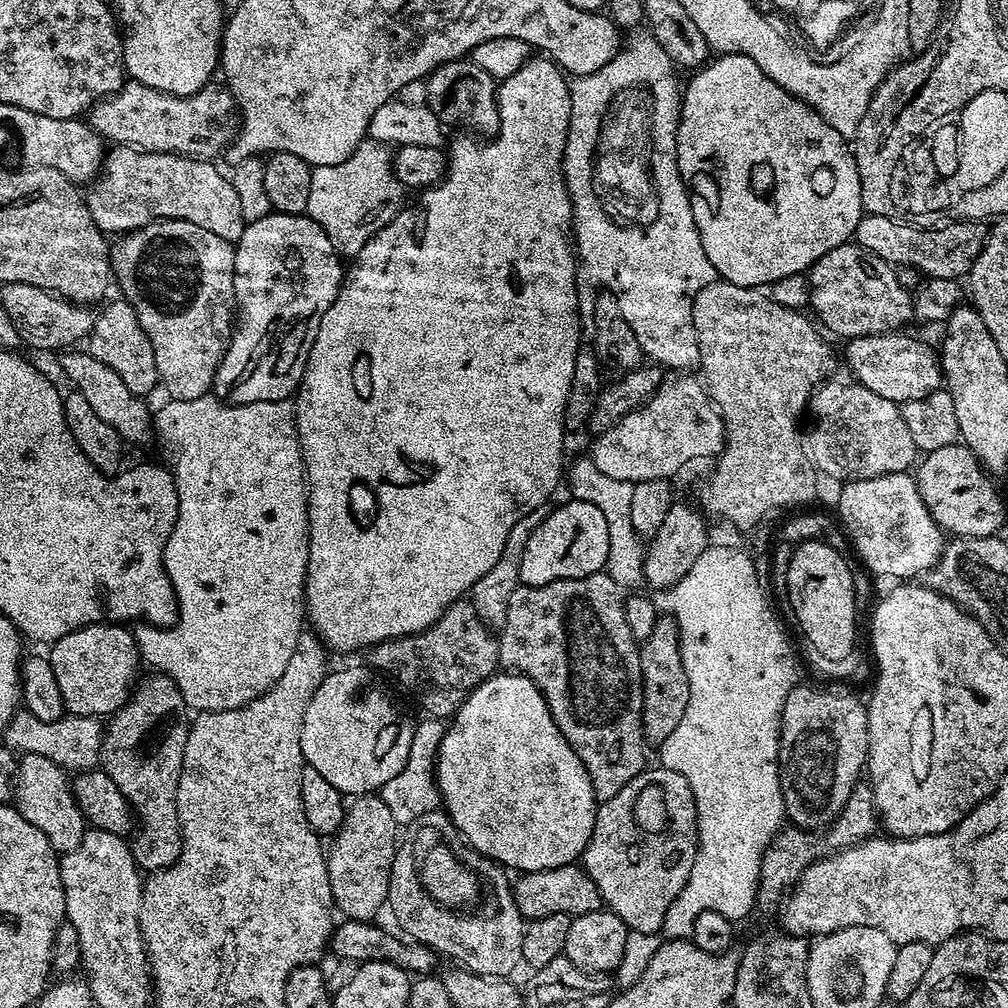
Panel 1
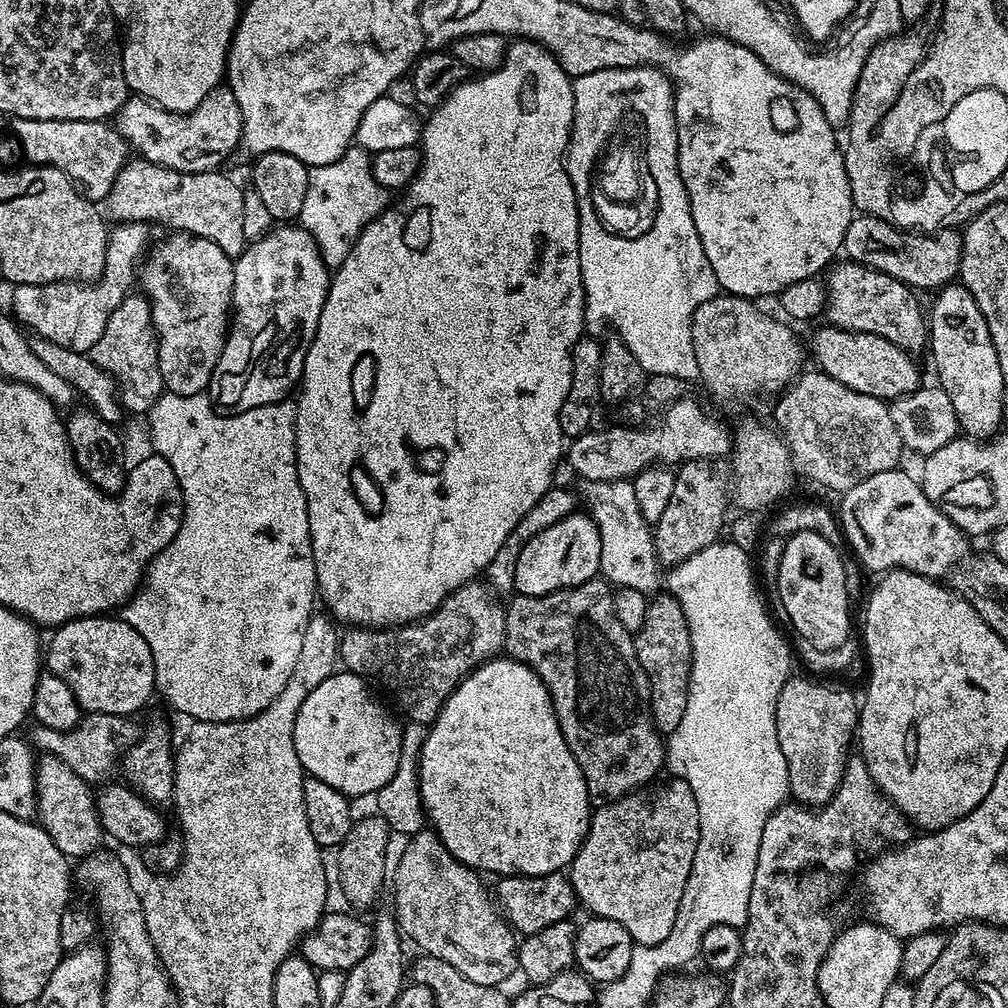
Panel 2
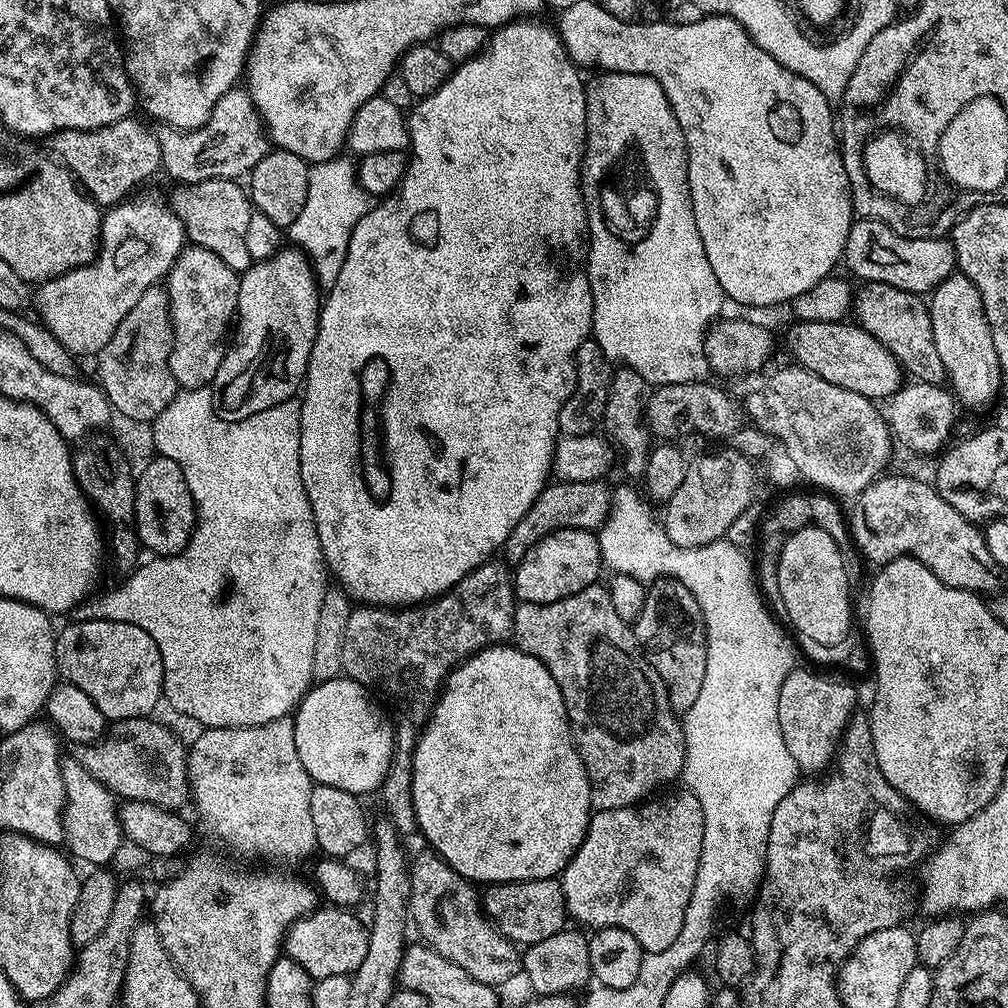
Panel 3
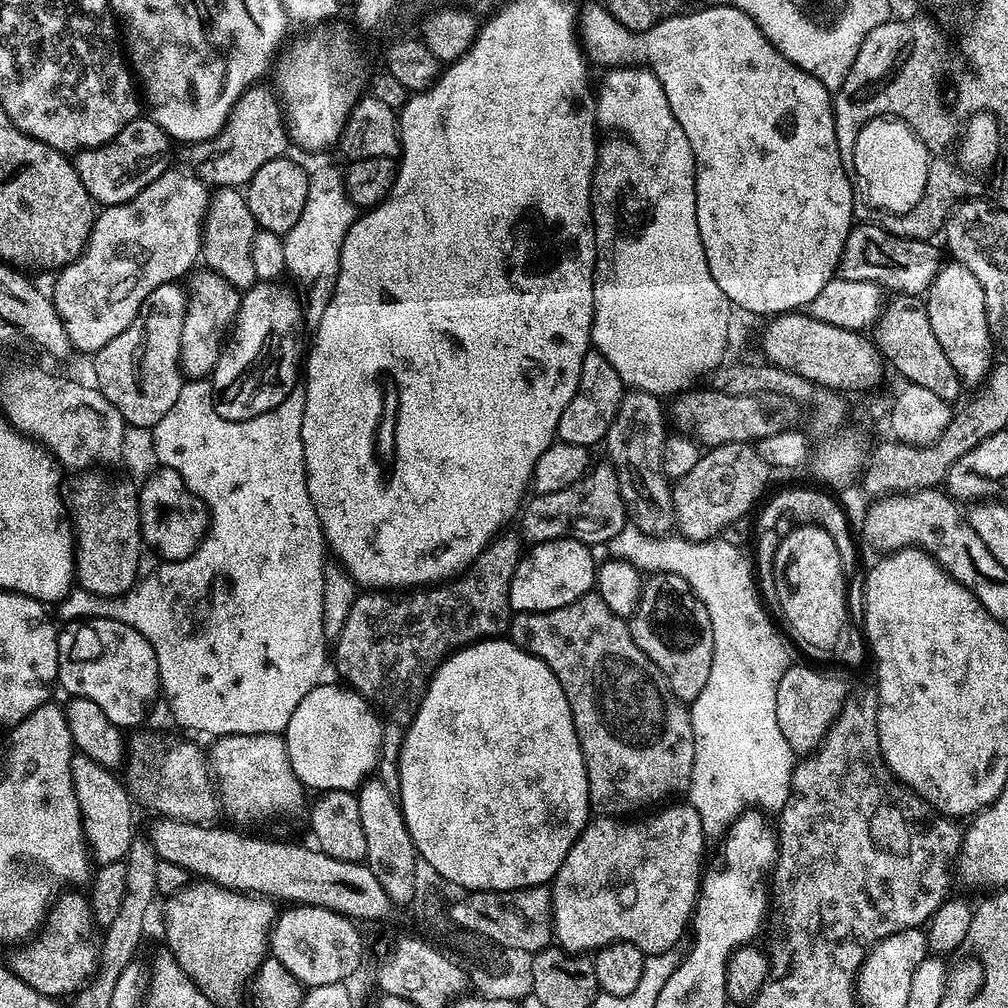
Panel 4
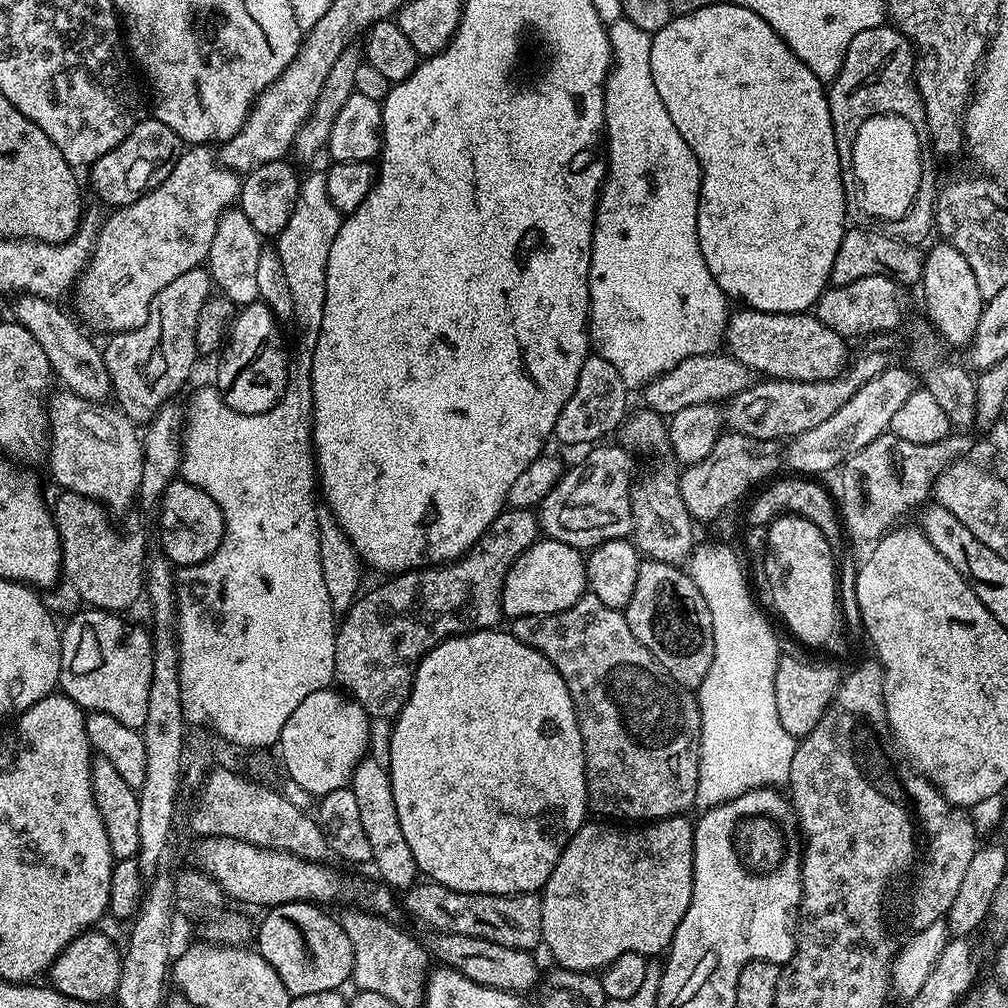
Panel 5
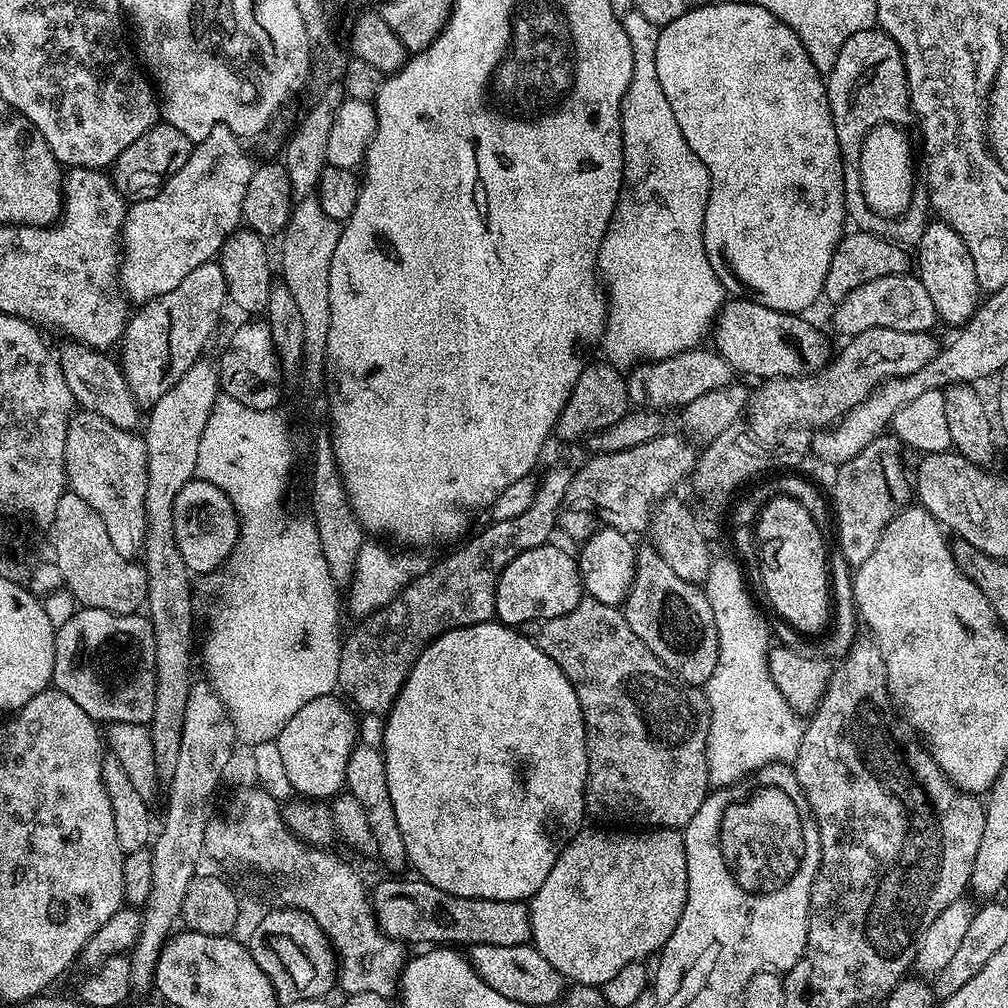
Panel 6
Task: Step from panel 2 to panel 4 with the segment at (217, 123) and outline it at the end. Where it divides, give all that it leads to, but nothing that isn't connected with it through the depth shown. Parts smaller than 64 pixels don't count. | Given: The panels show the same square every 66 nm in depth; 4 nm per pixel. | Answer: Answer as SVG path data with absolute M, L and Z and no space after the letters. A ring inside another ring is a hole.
M253 86L242 93L217 136L195 141L189 147L192 149L188 152L187 163L205 184L216 188L246 186L252 181L254 174L258 174L258 170L266 166L266 162L289 151L288 130L277 93L271 87L260 87L264 86Z

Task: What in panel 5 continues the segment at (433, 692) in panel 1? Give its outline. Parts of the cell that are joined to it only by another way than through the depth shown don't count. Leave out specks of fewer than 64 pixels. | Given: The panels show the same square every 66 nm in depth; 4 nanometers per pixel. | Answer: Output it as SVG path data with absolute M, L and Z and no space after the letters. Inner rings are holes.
M513 508L501 512L498 518L494 518L492 525L487 528L478 538L478 542L474 542L474 546L469 552L464 553L458 560L443 566L428 566L415 569L410 572L401 572L395 578L388 578L385 584L380 584L377 588L372 588L368 593L365 591L363 595L352 601L352 607L343 613L342 619L339 621L336 630L336 649L334 650L334 677L335 683L341 689L346 690L347 695L355 700L357 704L363 706L369 717L378 719L386 719L391 721L402 710L402 706L408 701L408 695L412 689L412 679L416 673L416 665L427 652L434 646L438 646L443 640L450 639L451 636L465 636L468 632L486 632L497 627L496 624L502 620L504 611L502 610L502 586L506 574L510 570L510 566L514 566L514 562L524 553L531 544L536 543L538 539L538 520L531 511L523 508Z

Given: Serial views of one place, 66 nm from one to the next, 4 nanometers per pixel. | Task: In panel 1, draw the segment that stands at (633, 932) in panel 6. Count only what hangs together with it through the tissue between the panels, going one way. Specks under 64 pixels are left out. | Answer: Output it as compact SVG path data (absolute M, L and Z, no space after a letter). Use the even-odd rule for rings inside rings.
M663 766L655 767L656 768L649 767L647 770L639 772L630 782L626 782L626 786L622 786L622 790L618 790L618 794L614 794L614 798L603 801L603 803L597 807L592 837L582 857L582 866L598 886L601 901L603 901L611 911L616 912L618 918L622 918L622 922L627 924L629 929L634 932L659 933L666 910L670 906L670 903L674 902L674 898L681 893L682 887L685 886L686 879L690 876L690 869L696 857L696 803L694 802L694 794L690 790L690 782L686 782L686 778L682 778L682 774L678 774L674 770Z

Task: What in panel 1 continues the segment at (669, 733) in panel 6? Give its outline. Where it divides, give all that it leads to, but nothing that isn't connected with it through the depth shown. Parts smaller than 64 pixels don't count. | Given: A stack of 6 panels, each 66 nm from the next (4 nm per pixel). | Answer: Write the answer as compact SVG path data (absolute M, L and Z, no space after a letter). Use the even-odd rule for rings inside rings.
M607 571L595 572L586 578L566 578L558 582L550 582L546 586L521 584L514 590L514 594L510 594L510 610L506 610L506 622L498 632L500 668L530 678L534 682L534 686L540 688L542 698L546 698L546 706L550 706L550 714L554 718L558 730L562 730L566 742L570 742L574 754L578 754L582 766L586 766L586 774L590 774L592 789L597 801L600 802L614 798L614 794L618 794L618 790L622 790L622 786L626 786L626 782L630 782L639 772L645 771L646 765L649 763L647 760L650 745L648 739L644 737L644 723L642 722L644 679L640 665L640 650L637 640L630 634L630 626L626 626L626 614L624 613L626 596L625 593L620 592L623 592L622 586L618 582L614 582L614 578L610 578Z

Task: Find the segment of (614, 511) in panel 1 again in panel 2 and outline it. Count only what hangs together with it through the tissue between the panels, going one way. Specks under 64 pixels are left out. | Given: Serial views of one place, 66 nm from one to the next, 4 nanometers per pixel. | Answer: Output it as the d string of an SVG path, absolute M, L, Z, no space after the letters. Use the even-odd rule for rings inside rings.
M586 480L583 481L582 487L585 498L592 500L590 515L602 534L600 572L603 579L620 588L633 588L645 594L655 593L656 568L658 569L656 542L650 523L639 509L633 481Z

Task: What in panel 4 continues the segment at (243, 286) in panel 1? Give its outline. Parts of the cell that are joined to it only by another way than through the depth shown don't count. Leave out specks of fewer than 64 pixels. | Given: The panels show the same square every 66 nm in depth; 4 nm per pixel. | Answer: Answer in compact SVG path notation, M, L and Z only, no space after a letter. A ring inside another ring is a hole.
M257 282L250 288L243 289L240 297L240 309L234 321L234 327L230 332L230 339L225 343L224 350L221 352L218 362L214 366L210 377L212 382L212 399L216 401L216 412L223 420L249 420L258 414L266 414L278 406L278 402L285 400L292 389L297 387L298 377L302 372L302 348L300 352L300 331L306 328L304 322L304 310L298 299L297 293L291 287L283 288L280 282Z

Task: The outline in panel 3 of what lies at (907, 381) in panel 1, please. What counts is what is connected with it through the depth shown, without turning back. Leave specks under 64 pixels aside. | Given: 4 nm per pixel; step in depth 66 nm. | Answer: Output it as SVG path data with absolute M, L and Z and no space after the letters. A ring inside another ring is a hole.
M805 320L793 323L793 328L788 332L788 352L793 356L795 363L808 372L818 374L818 378L826 378L826 382L834 382L834 386L842 386L842 390L854 390L854 394L862 394L867 400L873 402L887 401L889 396L905 383L906 376L900 363L859 323L841 322L806 322Z

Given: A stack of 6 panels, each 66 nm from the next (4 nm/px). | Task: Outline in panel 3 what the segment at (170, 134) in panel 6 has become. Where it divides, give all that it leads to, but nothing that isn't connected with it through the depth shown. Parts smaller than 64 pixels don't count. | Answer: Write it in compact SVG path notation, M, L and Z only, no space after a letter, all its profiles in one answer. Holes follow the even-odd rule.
M137 118L119 120L110 126L86 130L62 130L50 137L51 155L76 177L81 189L97 205L119 204L137 191L143 180L161 171L160 137Z

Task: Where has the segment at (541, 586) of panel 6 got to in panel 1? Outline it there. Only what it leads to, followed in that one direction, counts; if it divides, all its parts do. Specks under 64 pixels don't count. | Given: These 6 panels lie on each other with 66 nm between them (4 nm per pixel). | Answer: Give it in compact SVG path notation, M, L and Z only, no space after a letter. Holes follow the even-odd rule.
M565 499L565 504L560 504L549 511L548 517L530 534L526 542L526 550L520 555L520 583L526 586L546 586L550 582L558 582L566 578L586 578L595 572L605 571L608 555L610 554L610 533L606 527L606 517L602 510L594 506L589 500Z

